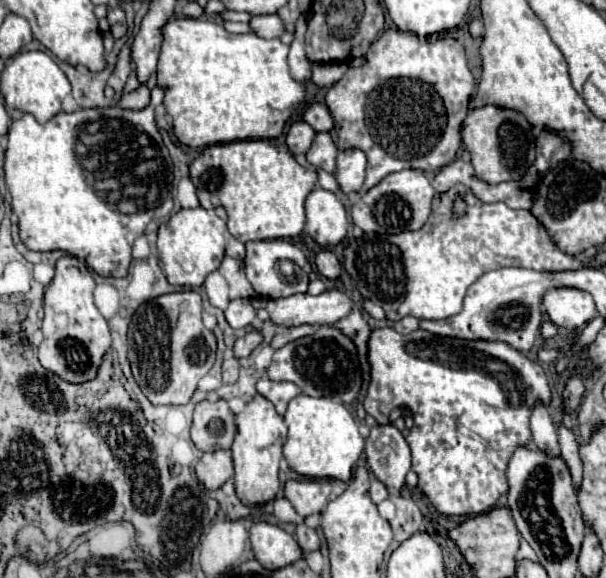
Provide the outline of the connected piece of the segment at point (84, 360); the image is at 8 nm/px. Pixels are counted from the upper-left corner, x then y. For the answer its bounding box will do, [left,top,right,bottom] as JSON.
[38,256,112,384]

